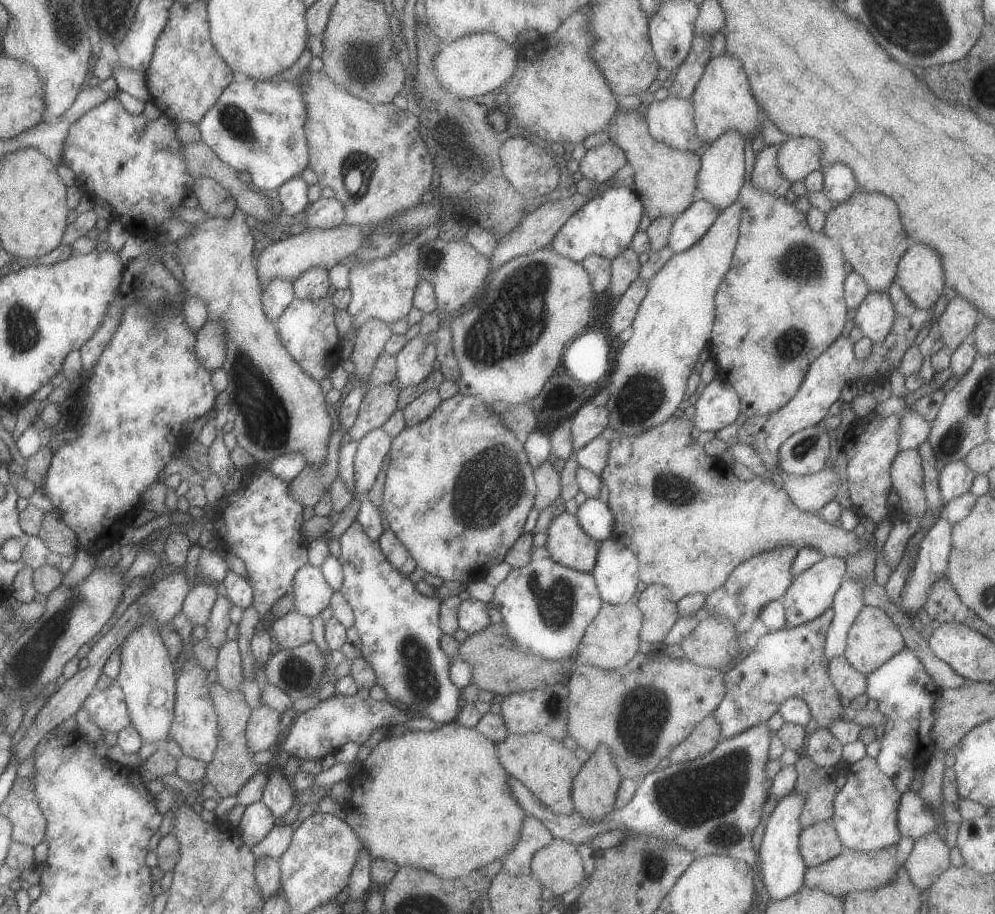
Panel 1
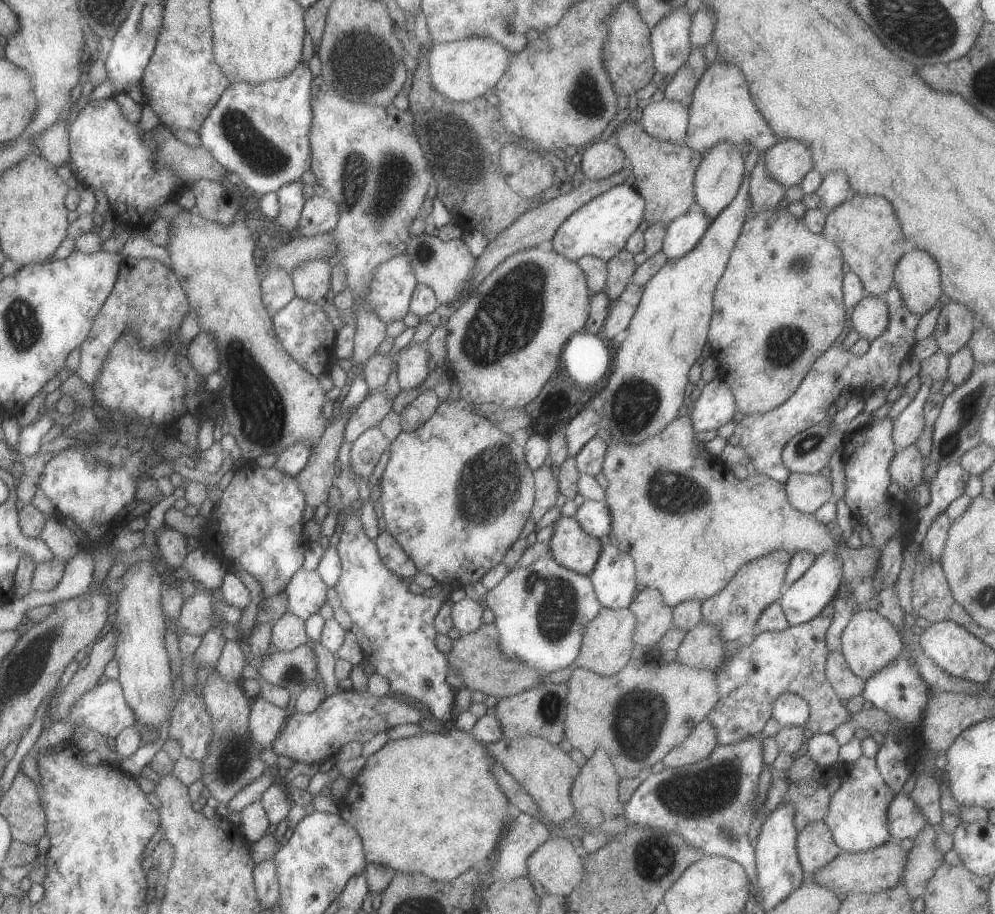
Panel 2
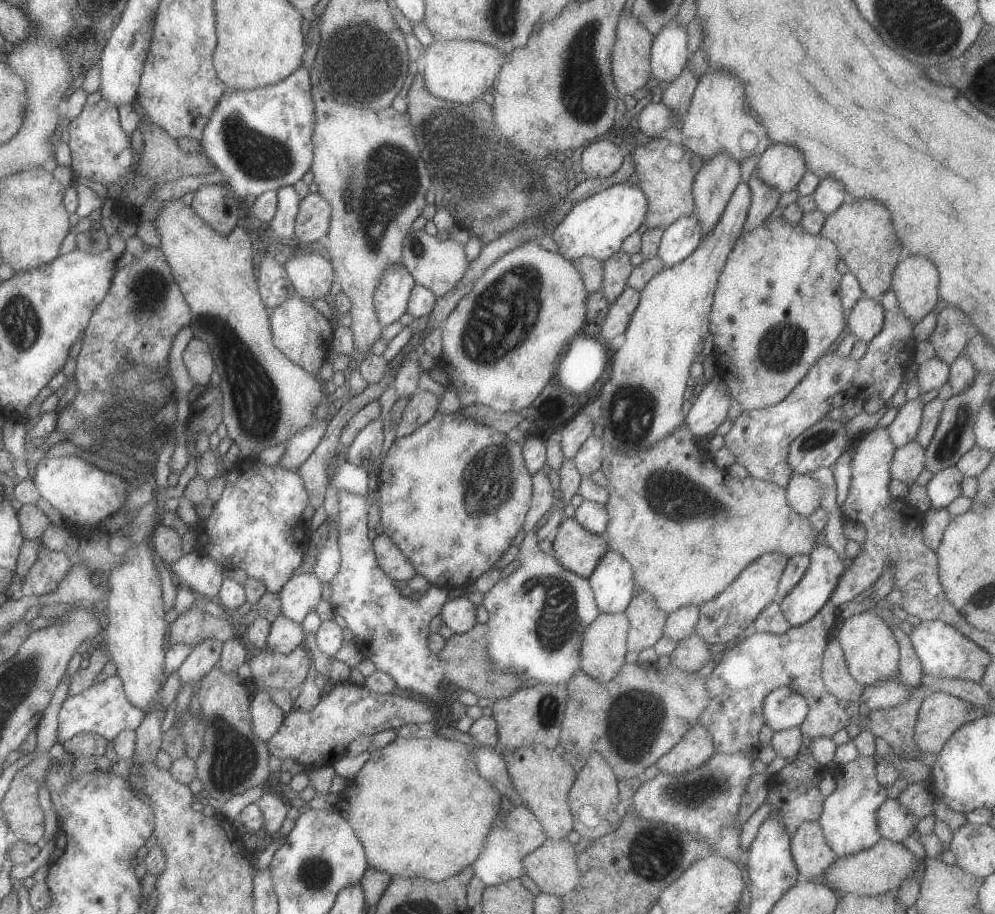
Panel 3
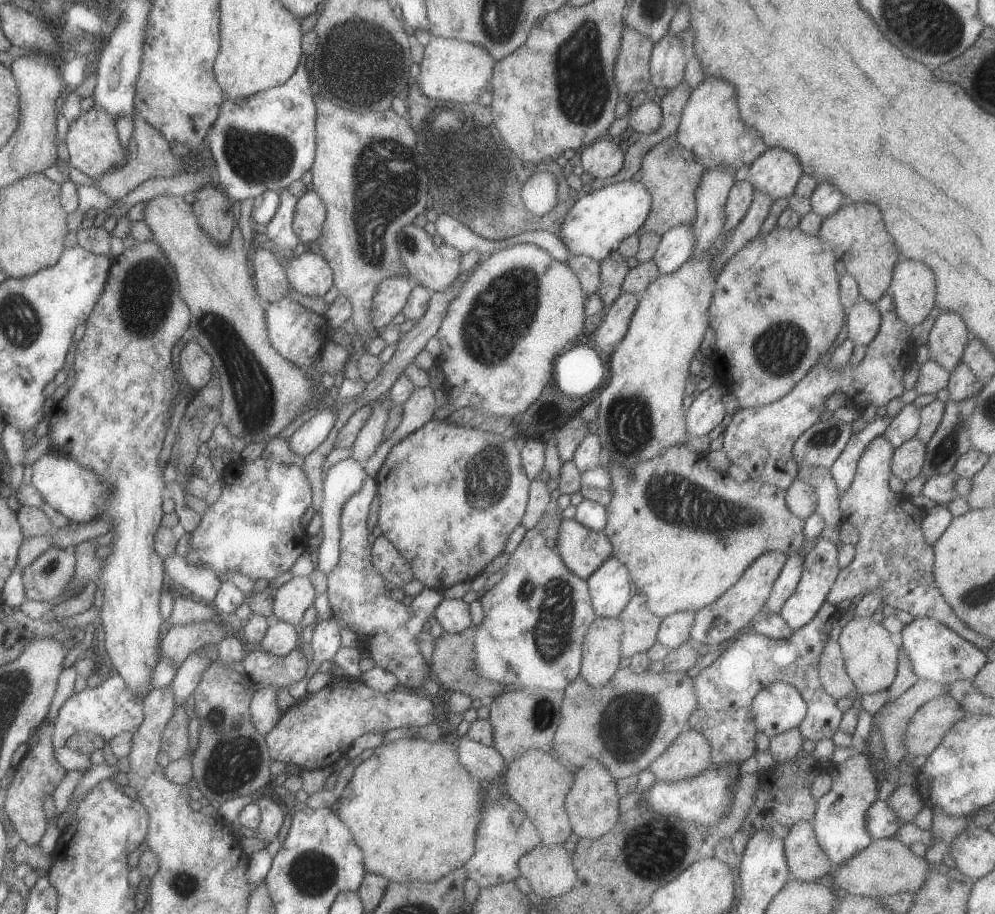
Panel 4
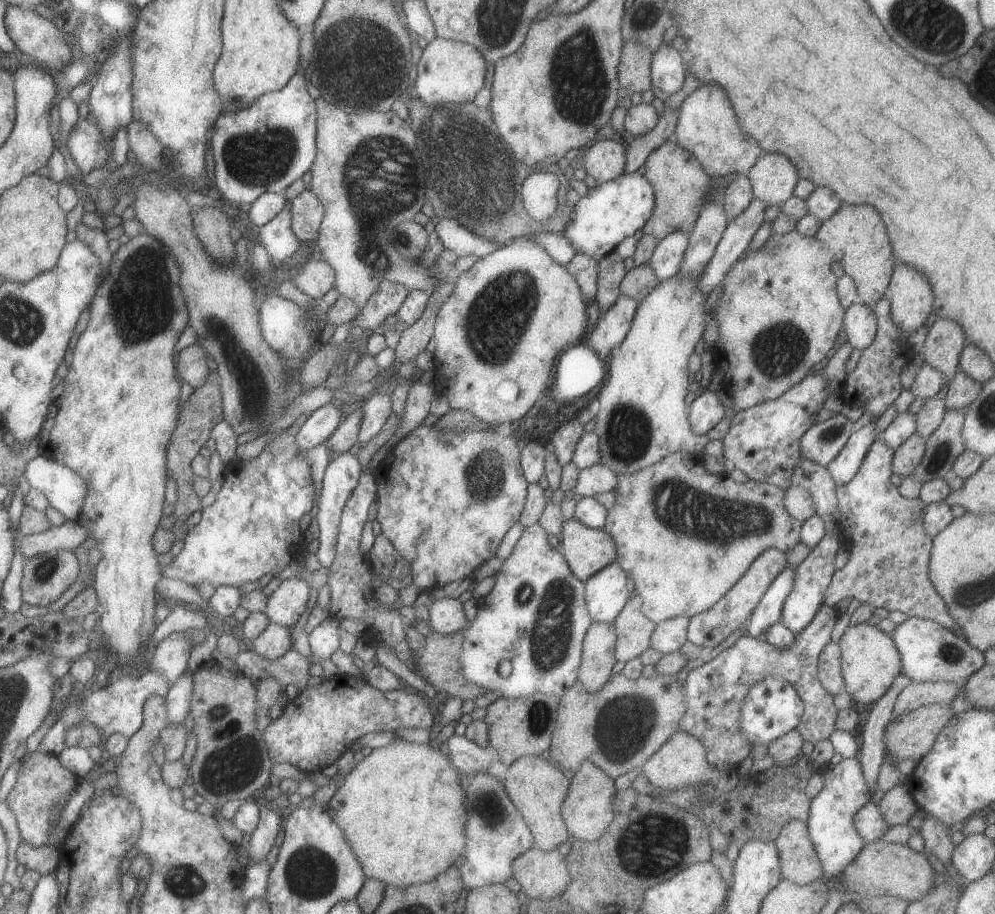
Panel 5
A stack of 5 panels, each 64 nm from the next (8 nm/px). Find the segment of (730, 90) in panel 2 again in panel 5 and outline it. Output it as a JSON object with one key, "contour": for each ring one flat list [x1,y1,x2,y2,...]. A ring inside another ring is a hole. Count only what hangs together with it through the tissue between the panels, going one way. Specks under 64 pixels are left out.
{"contour":[[701,84,685,98,679,112,675,130,677,142,698,159,710,178,728,176,732,172,747,174,764,152,758,143,742,132,730,100,716,84]]}

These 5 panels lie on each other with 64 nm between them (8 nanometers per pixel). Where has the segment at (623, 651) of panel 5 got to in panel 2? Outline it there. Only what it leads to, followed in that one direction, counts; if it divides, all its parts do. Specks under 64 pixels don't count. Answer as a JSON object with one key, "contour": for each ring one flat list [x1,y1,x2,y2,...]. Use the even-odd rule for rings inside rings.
{"contour":[[652,588,640,591,629,608,636,618,634,644,656,648,659,640,672,628,673,609,666,606,662,594]]}

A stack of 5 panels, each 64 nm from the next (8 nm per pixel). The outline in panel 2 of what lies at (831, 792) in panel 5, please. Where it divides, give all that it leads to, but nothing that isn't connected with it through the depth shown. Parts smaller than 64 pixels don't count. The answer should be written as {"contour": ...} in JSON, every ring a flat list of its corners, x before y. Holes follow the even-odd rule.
{"contour":[[862,756,848,764,842,772,840,788,830,798,830,812,825,820,836,846,843,852,857,853,893,841,888,830,888,806,896,795,878,772,876,757]]}

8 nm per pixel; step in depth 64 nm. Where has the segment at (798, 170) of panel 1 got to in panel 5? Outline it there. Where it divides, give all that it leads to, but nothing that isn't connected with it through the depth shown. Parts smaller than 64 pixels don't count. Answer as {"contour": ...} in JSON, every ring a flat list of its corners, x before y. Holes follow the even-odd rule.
{"contour":[[763,152,746,175,753,186,755,198,767,206,786,202,794,194,800,178,794,164,776,152]]}

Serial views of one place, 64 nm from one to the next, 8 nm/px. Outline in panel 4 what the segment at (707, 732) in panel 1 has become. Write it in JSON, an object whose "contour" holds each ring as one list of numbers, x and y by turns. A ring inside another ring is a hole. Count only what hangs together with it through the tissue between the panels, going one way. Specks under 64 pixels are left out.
{"contour":[[686,728,649,767,658,782,676,782,698,776,711,762,710,742,698,730]]}

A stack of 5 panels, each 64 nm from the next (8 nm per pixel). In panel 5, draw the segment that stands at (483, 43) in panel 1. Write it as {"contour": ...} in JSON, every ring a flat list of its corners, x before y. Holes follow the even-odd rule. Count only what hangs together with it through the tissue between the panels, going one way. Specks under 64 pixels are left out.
{"contour":[[436,37,424,48,417,64,418,74,414,84,414,96,428,106,472,103,476,94,484,88,488,64,486,58,474,46]]}

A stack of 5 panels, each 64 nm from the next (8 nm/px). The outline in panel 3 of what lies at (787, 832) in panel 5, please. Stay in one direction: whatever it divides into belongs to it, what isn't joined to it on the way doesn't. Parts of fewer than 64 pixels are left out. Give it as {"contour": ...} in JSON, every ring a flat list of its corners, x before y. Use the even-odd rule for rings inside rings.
{"contour":[[804,822,792,835,790,843,794,864,798,866,800,877,814,880,824,874,836,858,834,850,826,844,820,822]]}

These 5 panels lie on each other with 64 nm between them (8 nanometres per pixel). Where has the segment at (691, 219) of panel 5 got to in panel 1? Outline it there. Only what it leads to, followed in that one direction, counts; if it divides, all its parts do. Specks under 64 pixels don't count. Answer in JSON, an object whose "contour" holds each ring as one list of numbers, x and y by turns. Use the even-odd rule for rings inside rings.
{"contour":[[636,108,619,109,606,130,611,142,616,143,625,152,628,162,632,165,634,170,632,188,642,199,646,214,652,221,662,216,676,216,684,212,698,197,701,154,682,152,652,138,646,116]]}

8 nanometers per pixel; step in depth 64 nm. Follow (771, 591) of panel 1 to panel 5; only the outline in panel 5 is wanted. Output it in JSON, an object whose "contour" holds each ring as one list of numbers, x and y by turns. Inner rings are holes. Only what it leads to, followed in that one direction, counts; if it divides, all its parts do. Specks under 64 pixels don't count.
{"contour":[[768,548,766,552,763,552,752,562,746,574,743,574,742,578,735,582,734,586,718,602,714,603,714,606,710,606,708,610,704,610,700,614,695,614,691,617,687,639,695,645,709,650,718,646,732,632,741,628,744,622,748,622,750,616,754,614,756,606,758,606,758,603,764,598,764,594,766,594,766,591,774,582,774,579,786,566,787,556,785,552,777,548]]}

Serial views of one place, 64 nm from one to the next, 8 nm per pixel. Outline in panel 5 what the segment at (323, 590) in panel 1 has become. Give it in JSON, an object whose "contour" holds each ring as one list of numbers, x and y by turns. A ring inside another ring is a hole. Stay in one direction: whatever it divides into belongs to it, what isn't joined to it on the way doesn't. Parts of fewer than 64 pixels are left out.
{"contour":[[298,577,282,581,267,601,264,613,269,623,293,628,306,608,310,590,307,582]]}

